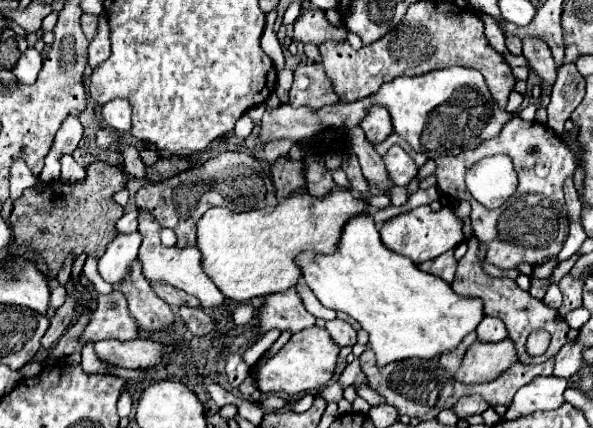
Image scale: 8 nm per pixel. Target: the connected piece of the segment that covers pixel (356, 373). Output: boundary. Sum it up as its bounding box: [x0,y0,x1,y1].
[338,358,368,388]

